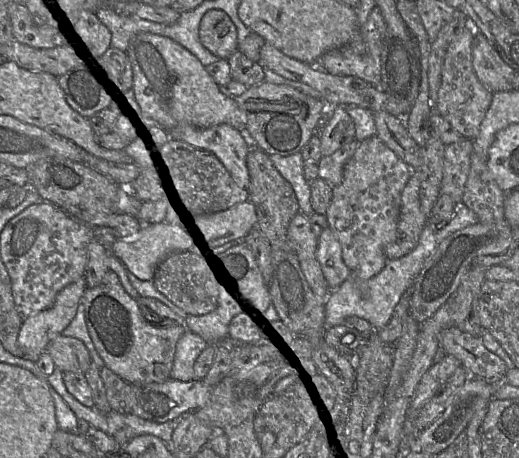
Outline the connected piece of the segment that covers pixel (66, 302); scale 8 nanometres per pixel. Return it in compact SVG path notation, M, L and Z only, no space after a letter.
M81 278L64 287L50 308L22 321L18 343L26 359L36 362L46 352L49 342L68 327L76 316L85 290L86 280Z

